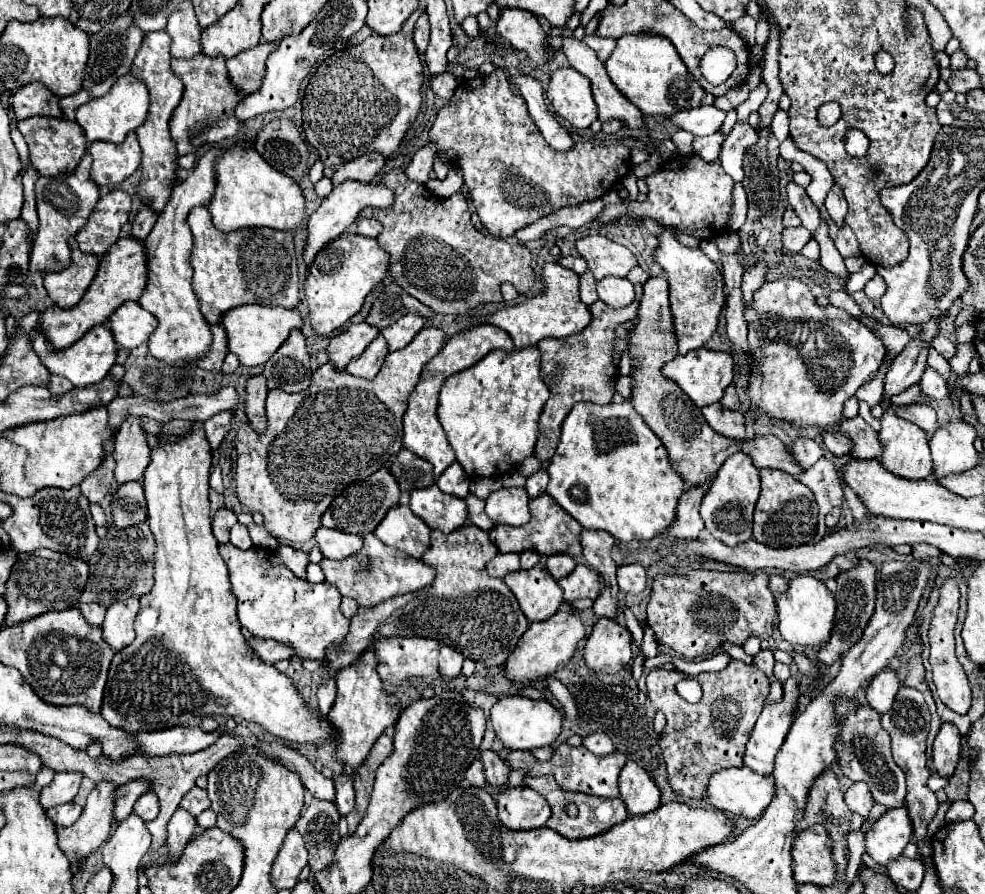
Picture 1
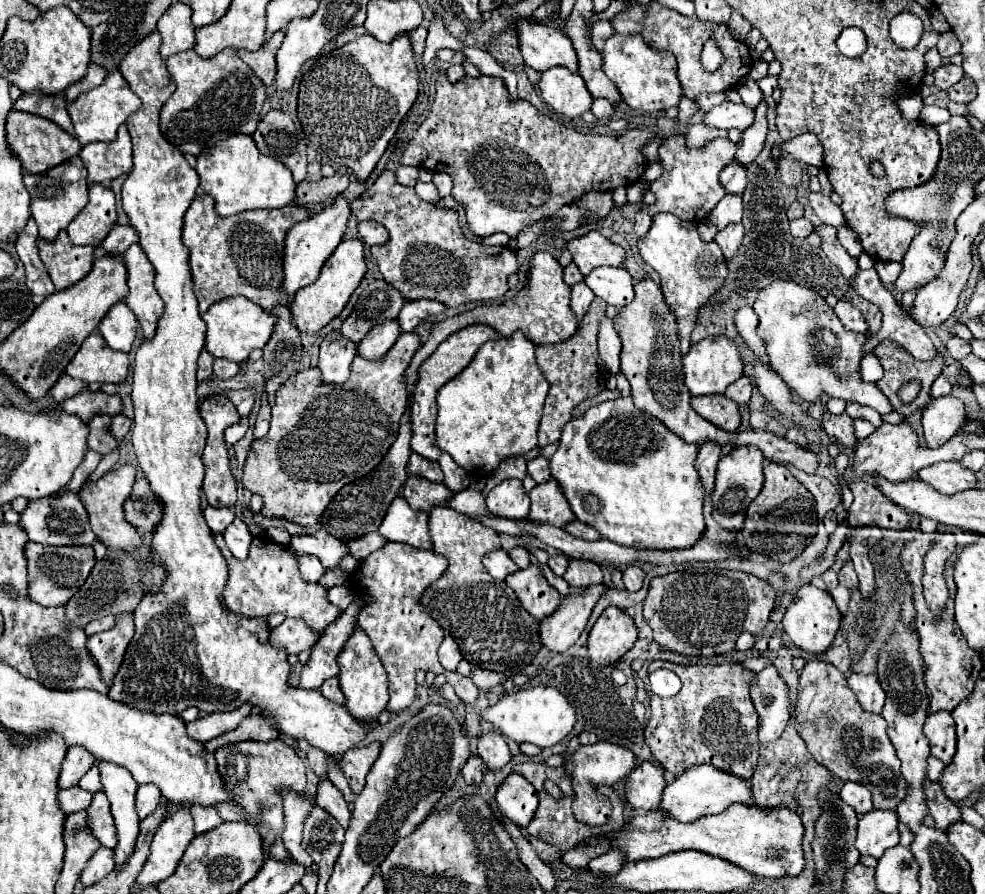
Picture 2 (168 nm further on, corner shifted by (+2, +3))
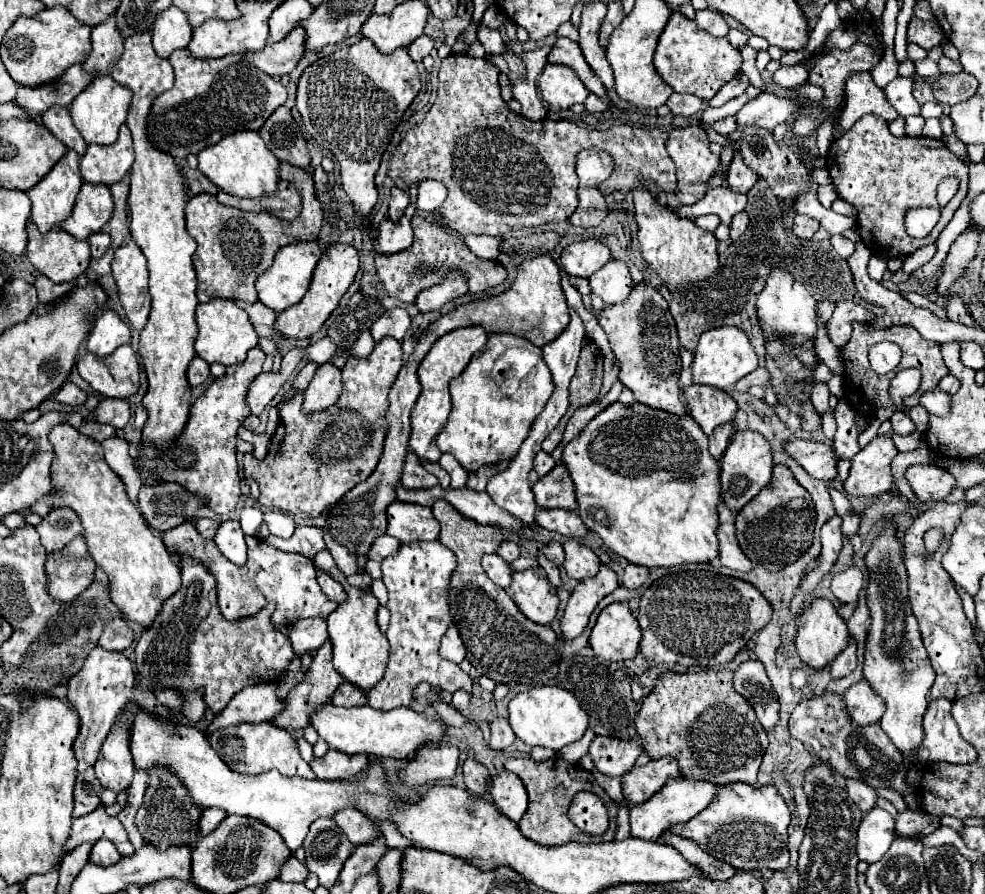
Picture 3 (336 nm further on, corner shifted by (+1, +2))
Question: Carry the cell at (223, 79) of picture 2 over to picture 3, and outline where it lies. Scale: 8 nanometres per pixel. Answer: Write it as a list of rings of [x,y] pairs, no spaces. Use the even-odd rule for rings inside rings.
[[[177,49],[169,57],[175,69],[175,85],[153,99],[147,117],[147,137],[155,149],[183,161],[189,153],[215,145],[229,133],[241,129],[259,131],[269,115],[287,99],[287,89],[277,77],[261,73],[243,55],[221,59],[197,59],[187,49]]]

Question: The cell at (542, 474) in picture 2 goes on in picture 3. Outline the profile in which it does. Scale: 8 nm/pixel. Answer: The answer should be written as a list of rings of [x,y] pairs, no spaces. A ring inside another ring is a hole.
[[[539,451],[539,453],[535,455],[535,465],[533,465],[533,469],[537,471],[539,477],[547,475],[553,467],[555,467],[555,459],[553,459],[551,455],[547,455],[545,451]]]

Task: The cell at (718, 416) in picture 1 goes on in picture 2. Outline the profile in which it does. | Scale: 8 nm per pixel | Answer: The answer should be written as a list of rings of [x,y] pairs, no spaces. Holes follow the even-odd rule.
[[[712,394],[712,396],[700,396],[690,400],[692,408],[712,422],[716,428],[722,428],[726,432],[736,432],[740,426],[740,406],[732,400],[728,400],[724,394]]]

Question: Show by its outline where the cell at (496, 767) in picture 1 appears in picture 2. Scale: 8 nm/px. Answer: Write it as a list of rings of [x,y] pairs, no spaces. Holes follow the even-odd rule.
[[[482,734],[478,738],[478,756],[484,760],[488,770],[500,770],[510,762],[510,750],[500,734]]]

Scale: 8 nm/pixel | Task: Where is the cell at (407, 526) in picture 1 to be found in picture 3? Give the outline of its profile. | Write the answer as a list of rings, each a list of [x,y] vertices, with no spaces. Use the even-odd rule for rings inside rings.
[[[393,501],[387,509],[387,533],[401,543],[433,541],[439,537],[439,523],[431,513],[431,507]]]

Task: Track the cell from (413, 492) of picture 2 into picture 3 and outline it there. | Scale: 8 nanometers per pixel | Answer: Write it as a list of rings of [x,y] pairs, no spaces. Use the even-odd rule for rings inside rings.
[[[409,451],[405,457],[403,473],[401,473],[401,485],[407,489],[429,489],[429,487],[439,485],[439,479],[435,475],[427,473],[425,467],[421,465],[419,457]]]

